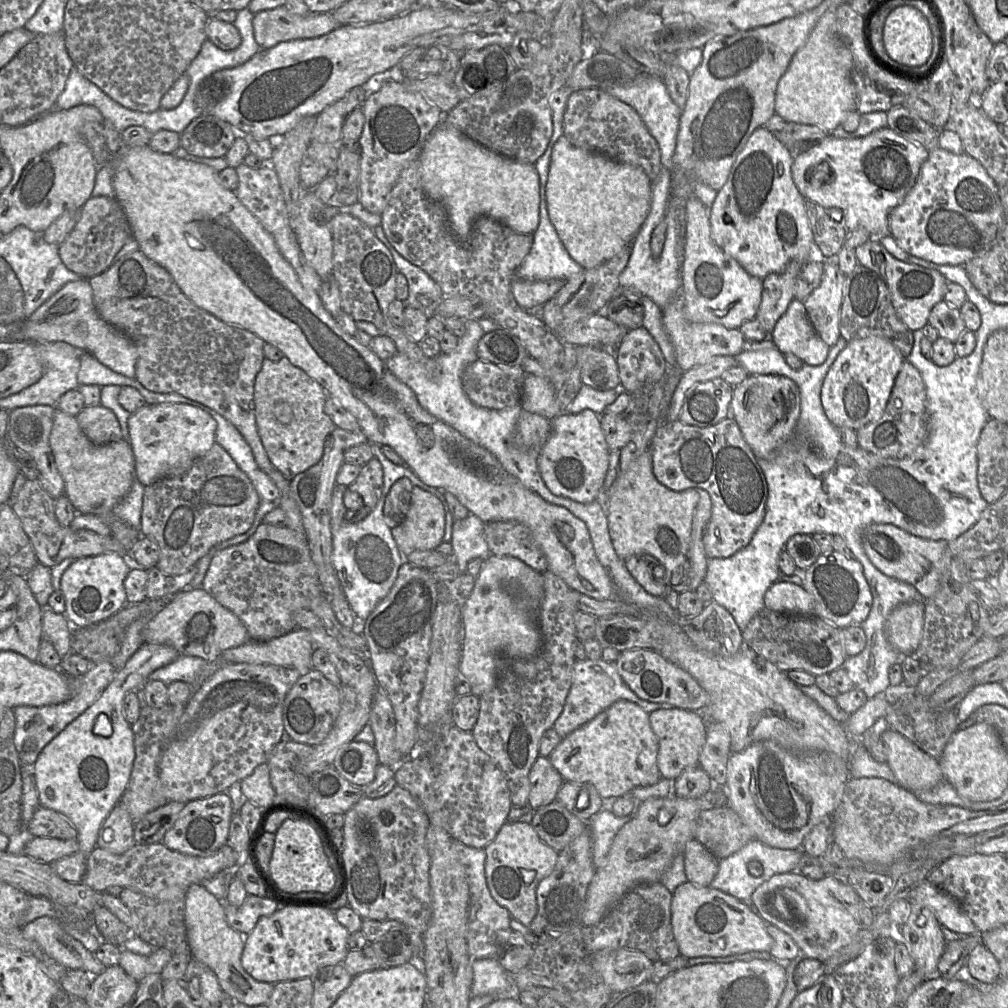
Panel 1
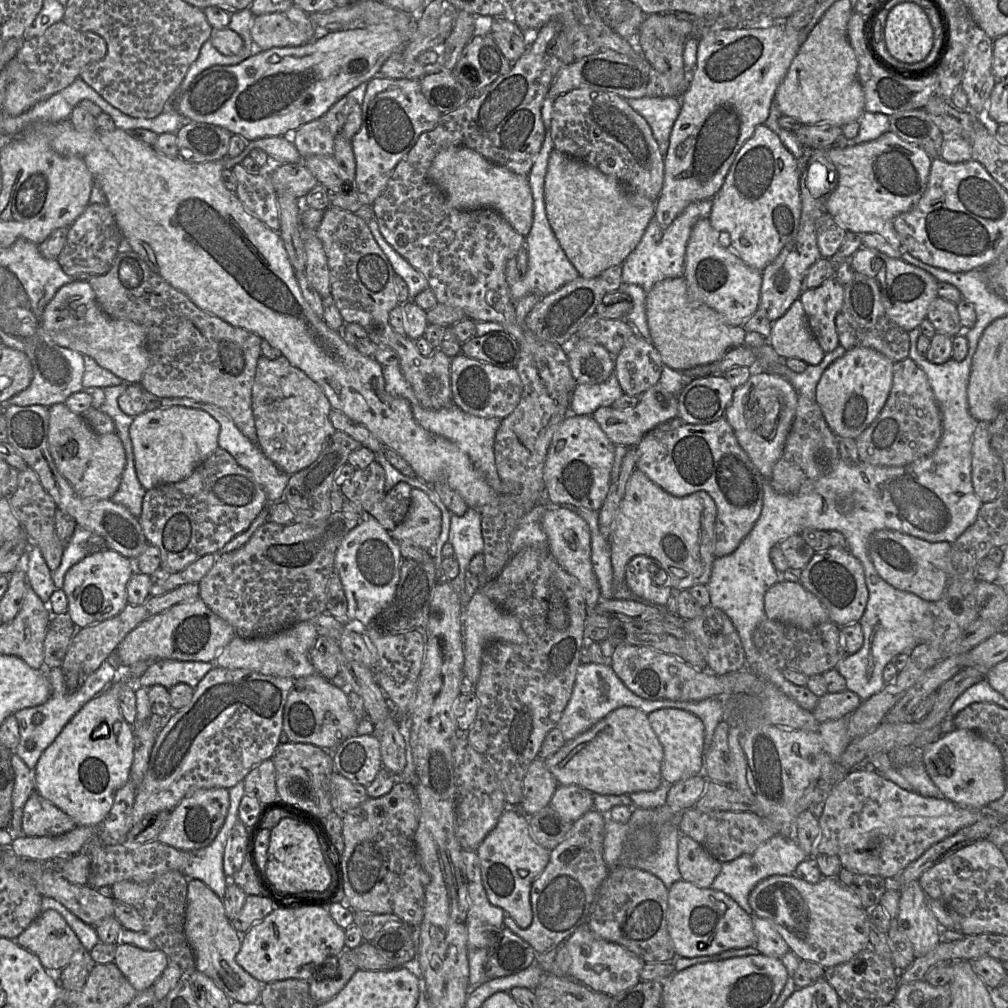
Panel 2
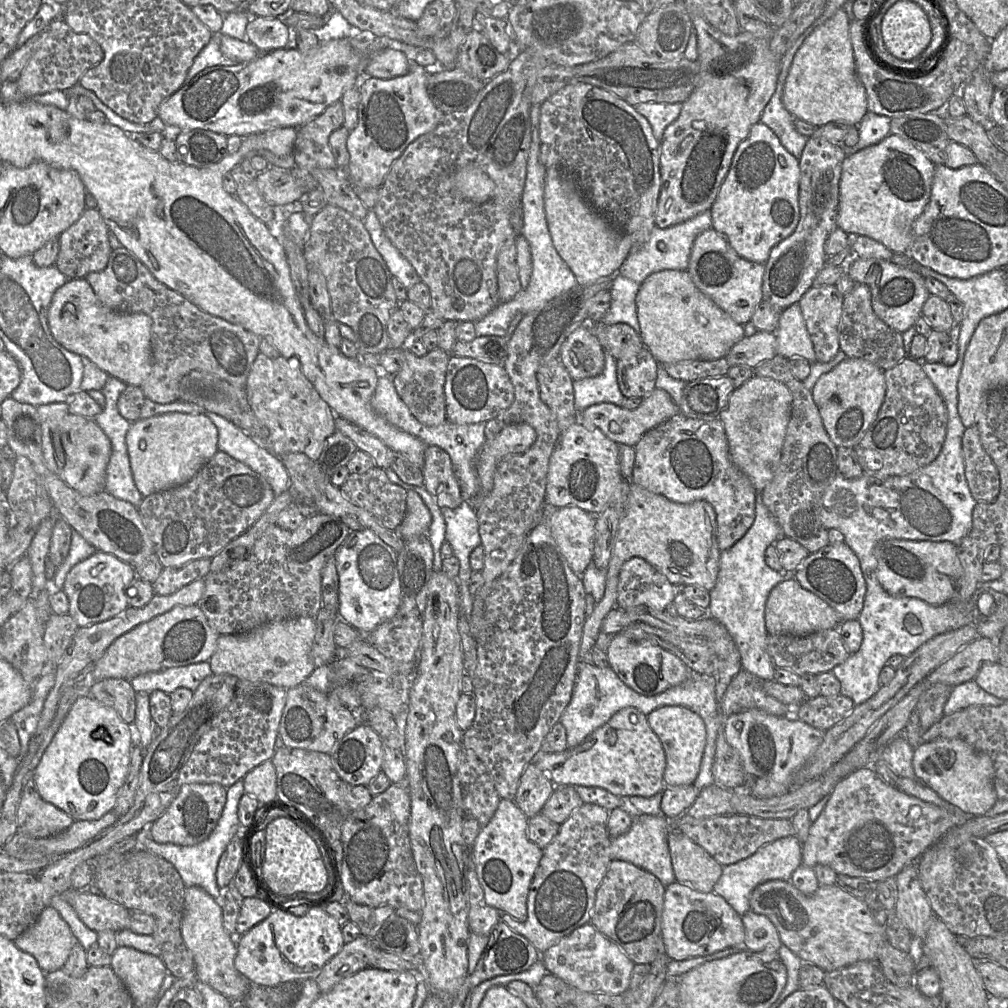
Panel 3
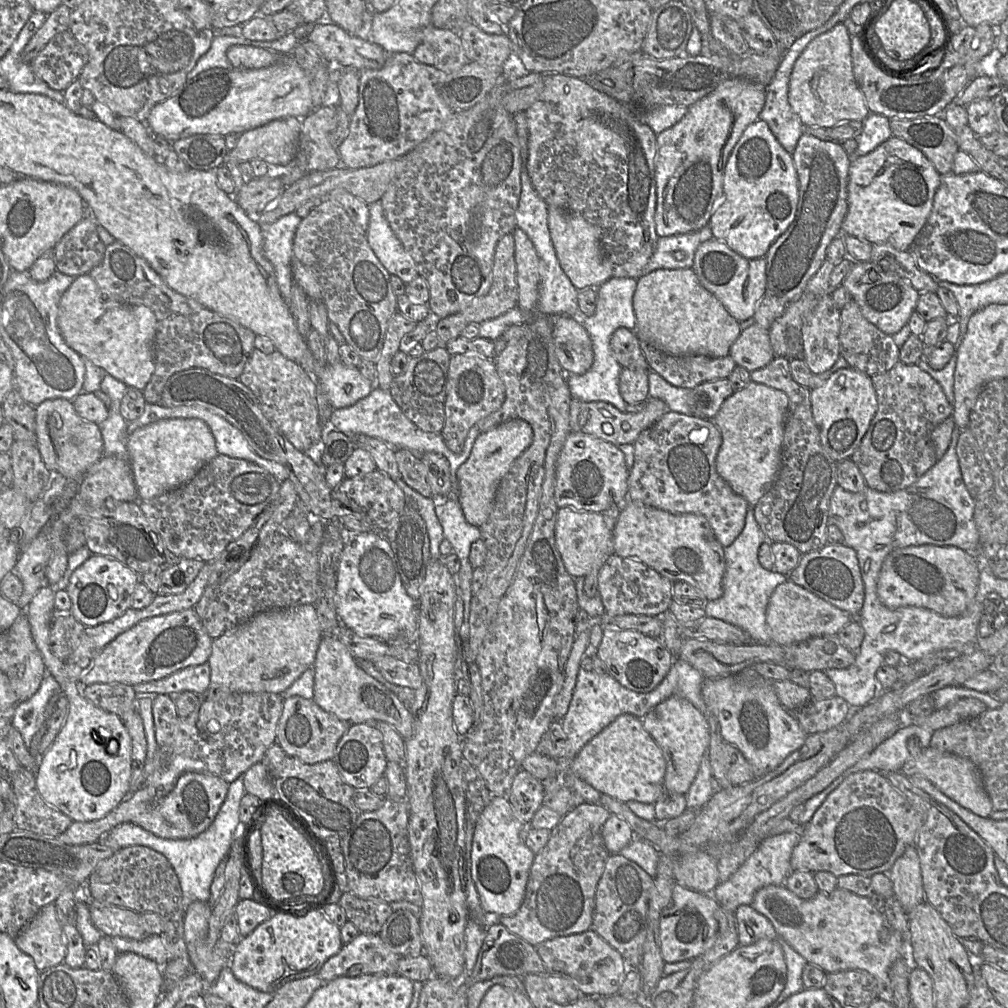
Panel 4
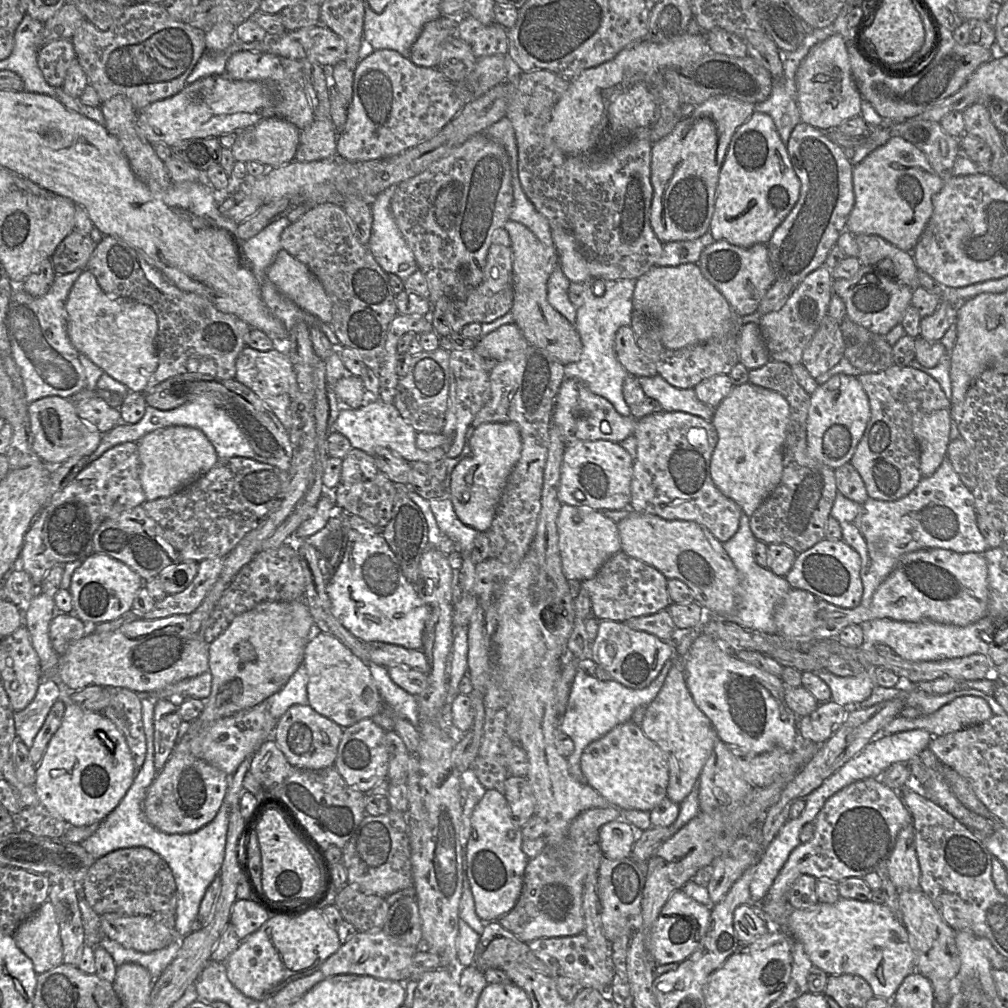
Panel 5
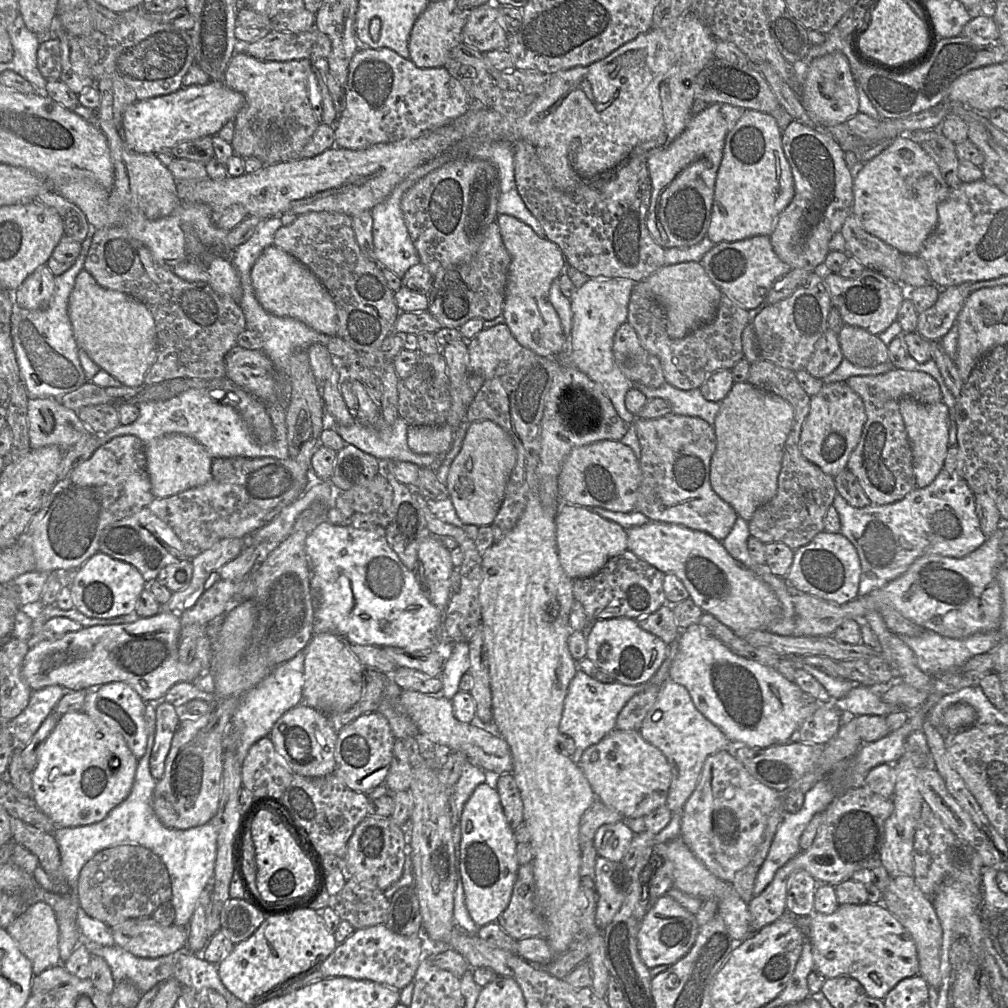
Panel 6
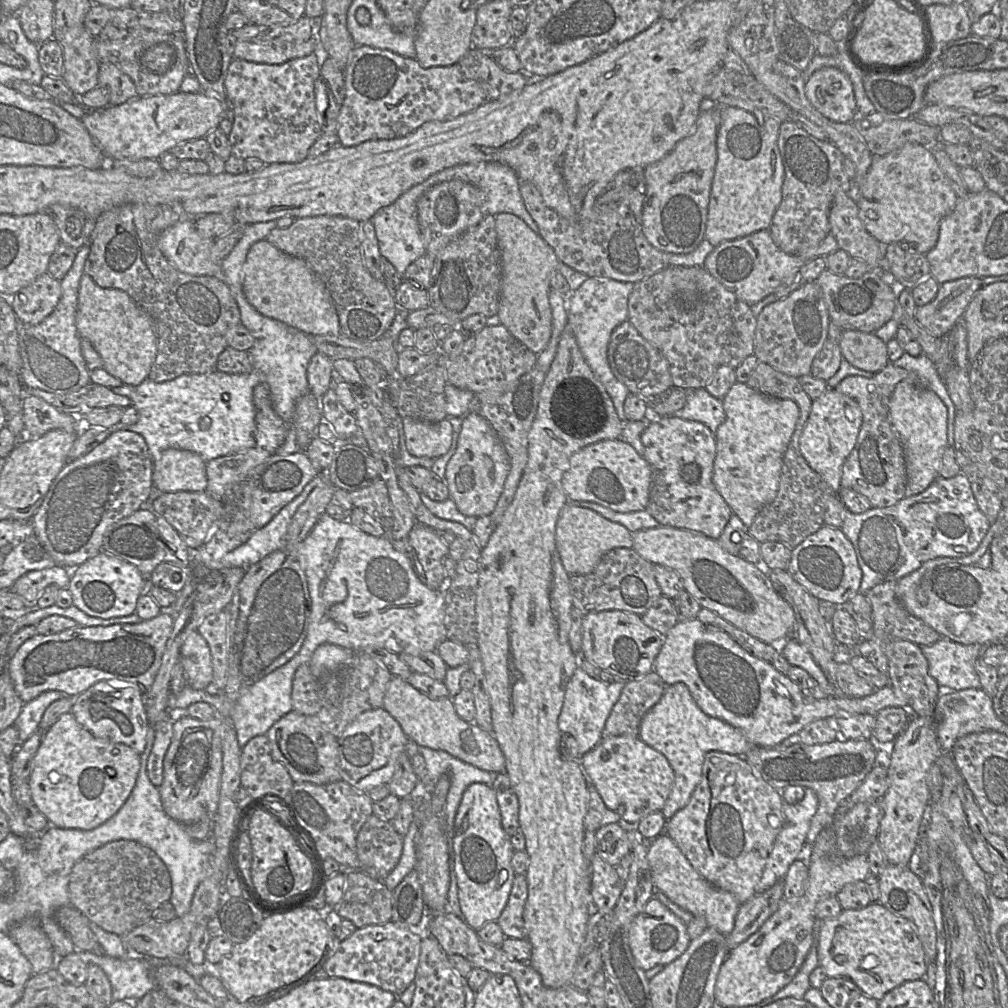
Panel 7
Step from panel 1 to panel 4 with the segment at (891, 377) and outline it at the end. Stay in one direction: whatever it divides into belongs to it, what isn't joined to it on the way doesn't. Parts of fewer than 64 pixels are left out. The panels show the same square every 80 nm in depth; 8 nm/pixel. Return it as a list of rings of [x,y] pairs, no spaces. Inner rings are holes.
[[[849,367],[835,371],[821,386],[811,390],[811,406],[821,444],[831,458],[839,462],[851,458],[859,447],[878,402],[871,376]]]

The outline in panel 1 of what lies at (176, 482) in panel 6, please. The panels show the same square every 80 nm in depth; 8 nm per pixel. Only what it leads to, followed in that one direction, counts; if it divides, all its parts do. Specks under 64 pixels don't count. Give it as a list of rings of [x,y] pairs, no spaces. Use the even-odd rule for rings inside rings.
[[[183,403],[148,405],[132,413],[128,431],[135,459],[135,476],[143,486],[185,474],[216,443],[217,422],[201,408]]]

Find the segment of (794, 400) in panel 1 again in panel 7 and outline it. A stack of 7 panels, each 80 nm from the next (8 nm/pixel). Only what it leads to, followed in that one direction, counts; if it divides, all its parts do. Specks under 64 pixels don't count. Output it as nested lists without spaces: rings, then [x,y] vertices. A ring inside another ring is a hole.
[[[736,381],[722,399],[726,418],[715,433],[716,457],[712,480],[716,490],[749,528],[758,513],[777,496],[782,473],[783,458],[800,416],[798,405],[790,399],[781,399],[762,394],[746,382]]]

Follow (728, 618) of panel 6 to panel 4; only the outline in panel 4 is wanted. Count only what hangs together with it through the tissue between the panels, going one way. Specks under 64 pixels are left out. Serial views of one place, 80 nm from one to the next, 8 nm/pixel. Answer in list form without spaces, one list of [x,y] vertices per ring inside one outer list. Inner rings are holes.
[[[628,500],[613,530],[613,554],[637,559],[673,583],[686,582],[701,591],[708,601],[723,593],[724,547],[702,515],[673,514]]]

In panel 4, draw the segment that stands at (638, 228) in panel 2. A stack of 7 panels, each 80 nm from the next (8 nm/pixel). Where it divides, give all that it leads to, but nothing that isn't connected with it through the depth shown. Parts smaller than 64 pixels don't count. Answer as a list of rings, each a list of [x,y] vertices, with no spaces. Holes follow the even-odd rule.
[[[548,207],[548,227],[560,266],[578,289],[599,287],[612,278],[610,264],[604,258],[599,230],[580,214]]]

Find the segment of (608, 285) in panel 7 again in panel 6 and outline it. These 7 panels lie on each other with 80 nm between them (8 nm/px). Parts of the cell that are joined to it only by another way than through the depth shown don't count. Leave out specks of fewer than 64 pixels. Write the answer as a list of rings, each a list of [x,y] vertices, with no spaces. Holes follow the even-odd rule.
[[[622,277],[589,278],[570,297],[573,313],[571,334],[565,351],[556,358],[562,366],[572,366],[585,373],[601,386],[611,400],[618,415],[627,423],[634,423],[636,416],[625,405],[625,396],[633,386],[621,372],[613,355],[613,342],[617,329],[628,319],[628,305],[637,282]]]

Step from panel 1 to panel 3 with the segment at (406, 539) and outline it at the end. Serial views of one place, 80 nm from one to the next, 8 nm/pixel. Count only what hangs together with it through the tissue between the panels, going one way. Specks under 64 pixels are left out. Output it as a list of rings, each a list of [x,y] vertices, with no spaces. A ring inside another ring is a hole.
[[[409,490],[407,495],[406,515],[395,530],[403,539],[427,534],[432,521],[430,510],[419,494]]]

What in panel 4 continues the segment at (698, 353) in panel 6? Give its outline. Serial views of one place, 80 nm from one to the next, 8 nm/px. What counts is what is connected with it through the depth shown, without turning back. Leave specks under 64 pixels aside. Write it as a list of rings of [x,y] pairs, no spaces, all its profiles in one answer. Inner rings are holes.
[[[640,341],[640,347],[649,370],[656,372],[676,387],[693,389],[705,381],[728,378],[737,365],[730,355],[724,357],[675,356],[660,351],[645,341]]]

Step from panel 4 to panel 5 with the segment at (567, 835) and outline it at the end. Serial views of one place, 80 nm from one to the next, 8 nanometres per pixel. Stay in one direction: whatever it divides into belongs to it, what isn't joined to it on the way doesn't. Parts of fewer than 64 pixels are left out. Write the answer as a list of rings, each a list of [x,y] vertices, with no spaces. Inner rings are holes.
[[[617,807],[590,808],[581,812],[569,825],[567,833],[558,846],[546,846],[533,859],[529,859],[523,875],[523,884],[516,905],[498,920],[501,926],[513,933],[520,941],[529,943],[539,938],[573,936],[584,932],[582,893],[586,876],[598,873],[604,858],[599,844],[600,828],[611,821],[623,820]]]

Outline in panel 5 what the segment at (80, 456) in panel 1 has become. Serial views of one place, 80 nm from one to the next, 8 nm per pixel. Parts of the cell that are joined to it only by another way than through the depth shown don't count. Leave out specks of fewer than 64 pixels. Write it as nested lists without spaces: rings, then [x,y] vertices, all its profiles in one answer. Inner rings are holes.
[[[47,396],[29,404],[33,449],[47,465],[56,466],[72,456],[89,456],[99,446],[102,433],[84,422],[76,413],[76,405],[70,399]]]

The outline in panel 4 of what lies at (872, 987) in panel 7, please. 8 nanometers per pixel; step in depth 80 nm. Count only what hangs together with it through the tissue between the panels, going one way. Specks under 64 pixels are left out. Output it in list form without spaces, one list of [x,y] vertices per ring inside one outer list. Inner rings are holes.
[[[768,885],[755,893],[751,906],[771,922],[779,939],[788,943],[808,962],[807,964],[814,964],[825,973],[844,970],[867,971],[877,981],[878,998],[893,1003],[894,995],[888,972],[891,965],[904,955],[905,946],[901,935],[890,926],[884,914],[872,906],[868,898],[837,887],[829,893],[818,891],[813,898],[805,900],[784,885]]]

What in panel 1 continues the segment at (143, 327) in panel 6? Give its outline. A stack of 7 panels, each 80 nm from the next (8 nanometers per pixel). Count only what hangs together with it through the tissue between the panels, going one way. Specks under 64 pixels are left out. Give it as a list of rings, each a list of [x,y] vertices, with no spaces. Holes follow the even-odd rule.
[[[80,279],[65,284],[41,305],[23,326],[25,340],[35,343],[65,342],[93,355],[114,372],[135,378],[138,358],[135,344],[121,331],[108,324],[98,314],[89,280]]]

